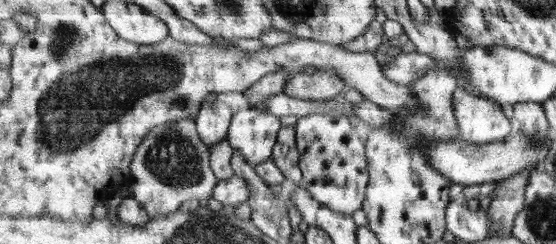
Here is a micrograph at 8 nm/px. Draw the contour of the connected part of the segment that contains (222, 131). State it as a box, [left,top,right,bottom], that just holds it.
[195,100,233,145]

